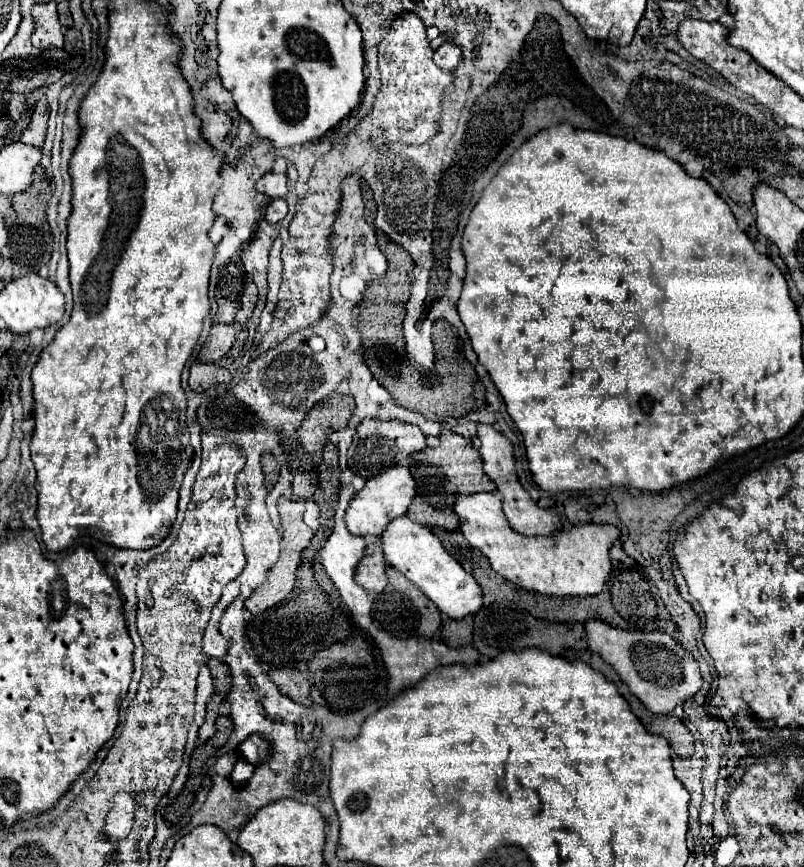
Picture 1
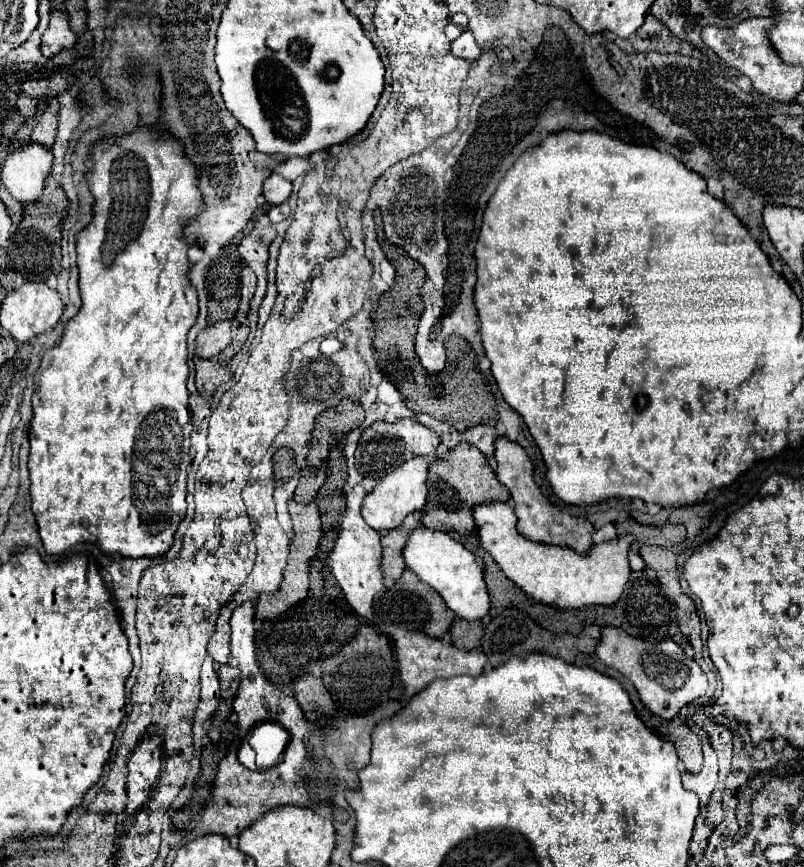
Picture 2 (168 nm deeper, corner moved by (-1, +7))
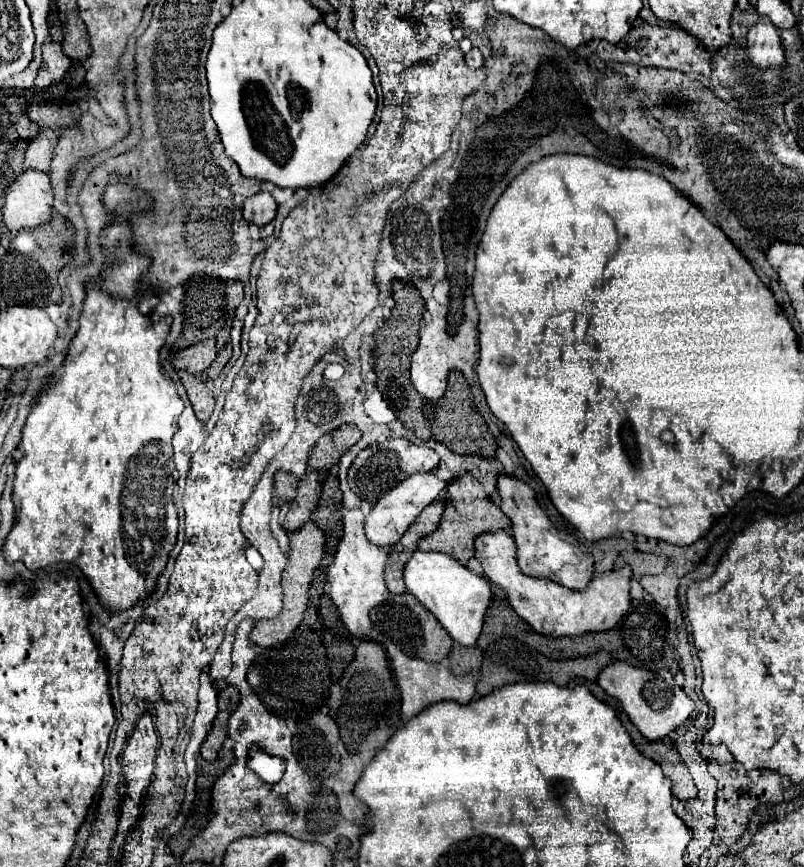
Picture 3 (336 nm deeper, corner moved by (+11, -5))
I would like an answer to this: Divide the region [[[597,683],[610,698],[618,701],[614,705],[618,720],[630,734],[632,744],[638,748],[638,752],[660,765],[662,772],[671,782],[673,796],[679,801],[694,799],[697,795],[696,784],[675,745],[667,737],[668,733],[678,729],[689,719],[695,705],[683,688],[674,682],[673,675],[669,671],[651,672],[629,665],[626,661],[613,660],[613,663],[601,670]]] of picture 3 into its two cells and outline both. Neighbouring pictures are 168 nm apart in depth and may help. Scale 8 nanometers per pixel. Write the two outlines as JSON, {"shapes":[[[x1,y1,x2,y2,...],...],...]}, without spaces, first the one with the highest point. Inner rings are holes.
{"shapes":[[[613,660,613,663,601,670,597,683,610,698,621,703,632,724,648,741,656,742,667,738,668,733,681,727,695,709,692,700,683,688,677,686,669,671,651,672,629,665,626,661]],[[616,703,614,710,617,713,618,720,622,722,622,726,630,734,632,744,638,748,638,752,660,765,662,772,671,782,673,796,679,801,694,799,697,795,696,784,692,780,685,763,680,758,675,745,668,738,656,742,648,741,641,735,638,728,632,724,621,703]]]}

